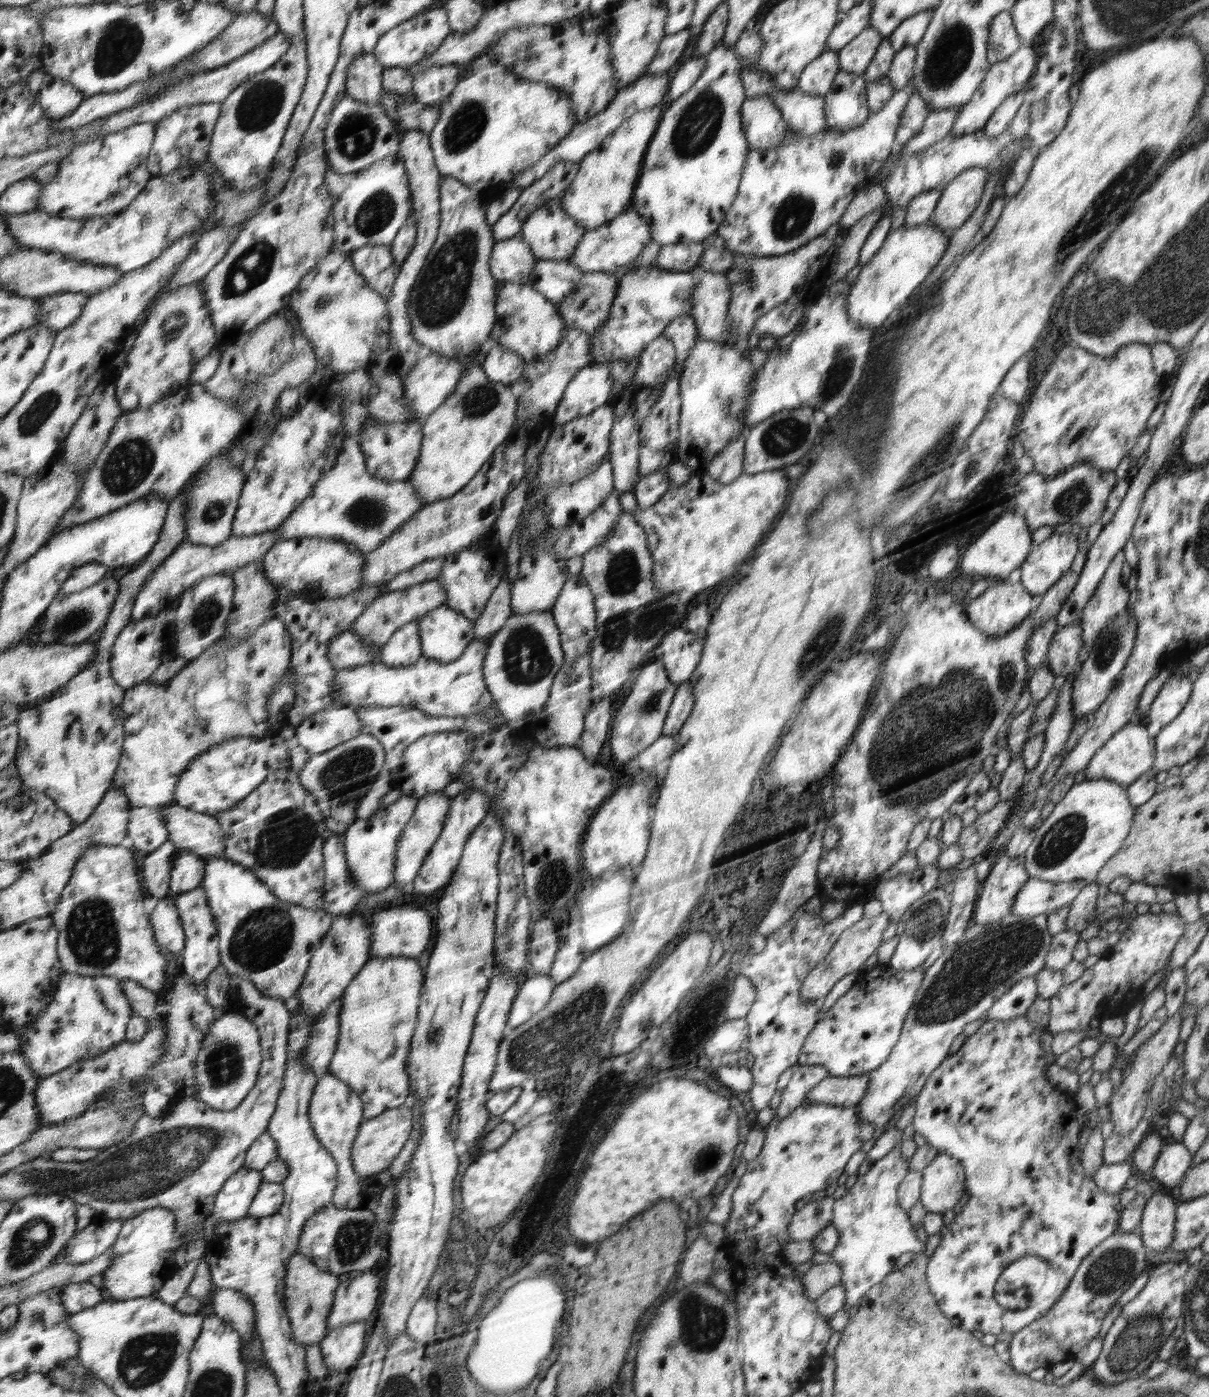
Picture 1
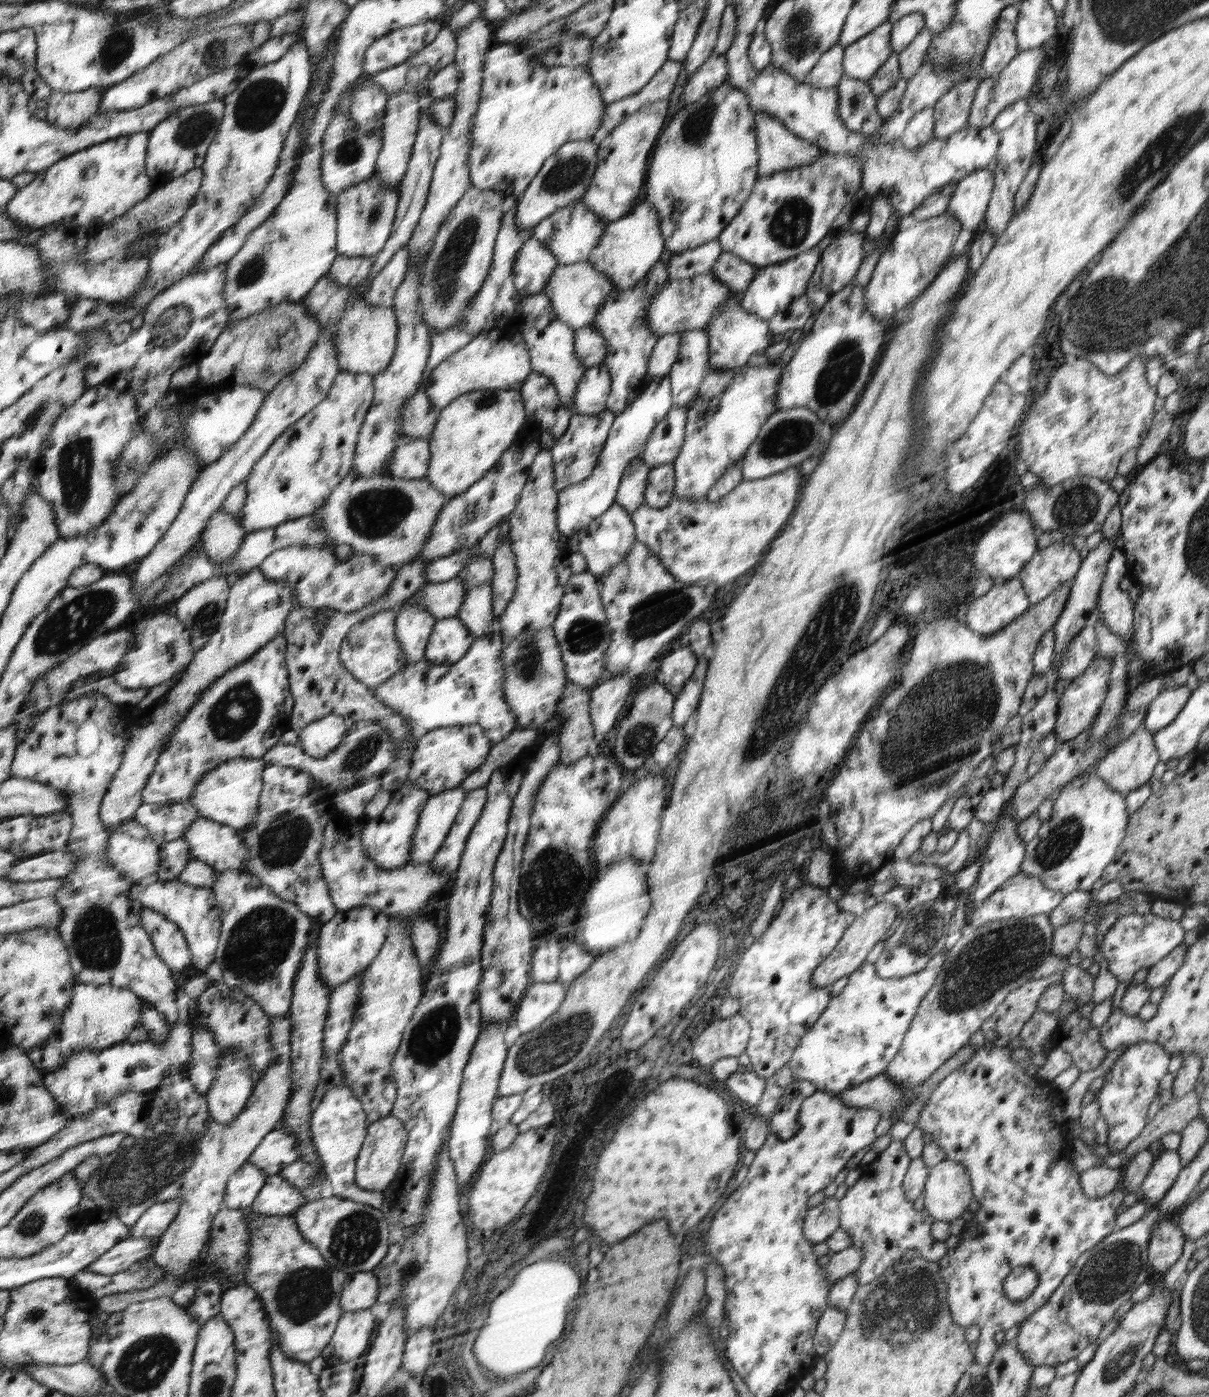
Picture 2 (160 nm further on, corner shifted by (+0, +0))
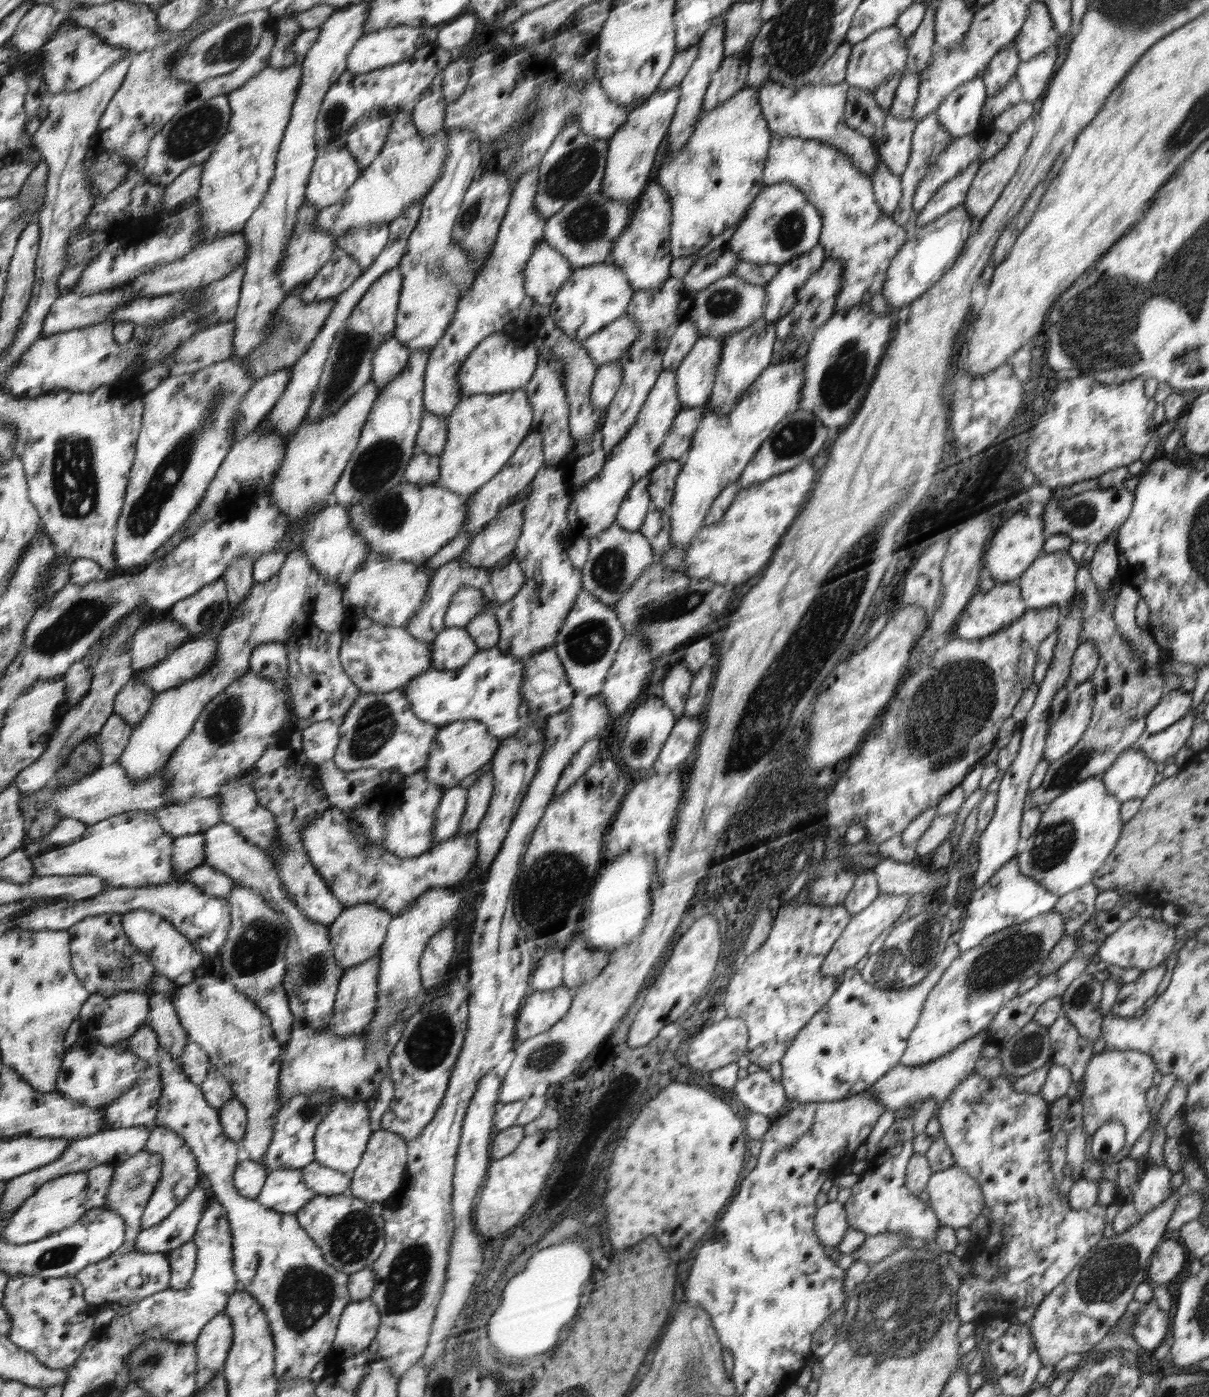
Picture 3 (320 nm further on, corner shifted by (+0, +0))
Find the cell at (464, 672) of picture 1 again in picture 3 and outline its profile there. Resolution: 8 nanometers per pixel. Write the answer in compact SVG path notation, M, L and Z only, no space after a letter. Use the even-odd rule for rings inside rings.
M493 648L479 649L462 668L436 670L433 667L402 688L419 719L438 726L449 722L475 720L489 727L499 739L512 737L528 720L529 704L522 698L523 664L519 659Z

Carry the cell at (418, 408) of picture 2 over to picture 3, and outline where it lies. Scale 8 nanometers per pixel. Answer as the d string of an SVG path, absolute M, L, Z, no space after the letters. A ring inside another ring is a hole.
M424 411L421 430L418 430L416 449L428 455L442 455L448 437L447 418Z

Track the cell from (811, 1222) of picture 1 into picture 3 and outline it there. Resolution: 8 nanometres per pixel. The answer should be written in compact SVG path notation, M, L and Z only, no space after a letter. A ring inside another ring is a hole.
M828 1201L816 1211L814 1230L823 1245L836 1248L848 1229L844 1205L841 1202Z

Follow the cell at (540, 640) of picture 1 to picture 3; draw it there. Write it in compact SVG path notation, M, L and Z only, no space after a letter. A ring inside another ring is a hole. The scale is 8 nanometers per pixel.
M547 646L544 650L534 650L529 660L522 661L523 664L523 686L522 698L529 704L528 719L534 717L552 717L554 714L567 710L576 699L576 690L569 682L568 675L558 658L557 650L553 646Z

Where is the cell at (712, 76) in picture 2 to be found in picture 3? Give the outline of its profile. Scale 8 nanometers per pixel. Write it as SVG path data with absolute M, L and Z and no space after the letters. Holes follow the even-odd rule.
M734 54L723 58L718 71L712 75L712 80L706 88L706 94L702 100L704 112L710 112L717 106L721 106L746 86L750 57Z

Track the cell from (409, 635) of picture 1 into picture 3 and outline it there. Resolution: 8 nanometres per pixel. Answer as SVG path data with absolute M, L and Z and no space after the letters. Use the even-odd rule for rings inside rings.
M452 560L444 563L440 568L437 568L431 578L431 584L429 590L421 602L421 606L417 608L415 616L407 622L407 626L404 626L414 638L420 639L424 642L432 642L438 633L445 628L445 614L451 604L453 597L463 586L471 586L472 588L482 589L491 580L491 569L484 567L475 567L470 563L463 563L462 561Z

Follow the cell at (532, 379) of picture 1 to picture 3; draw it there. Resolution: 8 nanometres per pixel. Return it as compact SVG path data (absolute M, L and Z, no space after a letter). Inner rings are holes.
M622 316L601 332L593 334L582 342L582 347L589 351L590 358L600 365L618 361L641 336L639 324L630 317Z

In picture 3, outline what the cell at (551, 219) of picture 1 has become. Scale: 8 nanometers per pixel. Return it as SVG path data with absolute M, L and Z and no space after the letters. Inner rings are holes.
M602 193L574 199L554 214L545 225L545 243L561 252L574 267L604 263L611 256L614 240L626 229L628 206L622 201L609 201Z

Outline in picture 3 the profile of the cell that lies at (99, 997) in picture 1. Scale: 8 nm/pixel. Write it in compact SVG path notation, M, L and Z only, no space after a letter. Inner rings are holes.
M126 991L111 997L100 997L90 995L86 1006L82 1006L79 1017L82 1019L82 1024L85 1030L88 1031L87 1037L94 1037L104 1046L112 1045L118 1040L133 1037L133 1035L141 1029L144 1024L147 1024L148 1016L151 1010L151 998L148 994L142 991Z

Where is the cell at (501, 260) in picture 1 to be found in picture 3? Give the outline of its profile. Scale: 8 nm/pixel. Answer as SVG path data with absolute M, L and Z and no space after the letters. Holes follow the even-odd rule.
M543 242L537 245L533 256L529 258L529 264L525 269L525 293L527 297L533 299L536 304L551 306L554 297L559 293L563 282L571 276L576 267L570 261L548 243Z

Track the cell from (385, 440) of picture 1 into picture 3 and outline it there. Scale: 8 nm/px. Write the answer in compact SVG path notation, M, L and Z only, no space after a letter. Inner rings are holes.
M417 450L409 461L409 466L406 466L404 480L416 487L426 487L438 484L438 479L440 479L439 456Z

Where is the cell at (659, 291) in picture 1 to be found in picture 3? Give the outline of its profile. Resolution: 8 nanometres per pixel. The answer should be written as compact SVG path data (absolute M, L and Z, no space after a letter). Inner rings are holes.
M730 275L709 284L704 290L685 291L678 306L678 318L679 322L692 321L701 337L722 338L729 336L731 332L740 332L743 328L755 324L763 317L765 302L765 287L747 283L739 276Z

